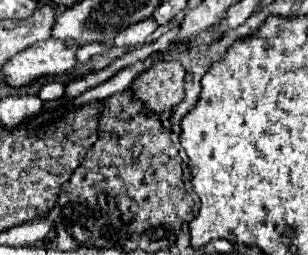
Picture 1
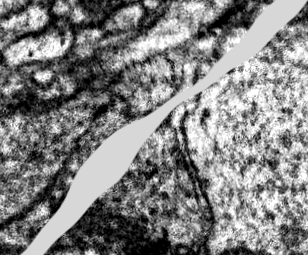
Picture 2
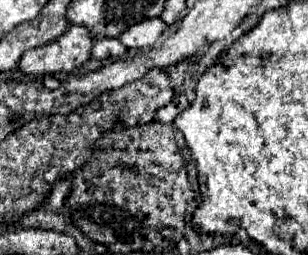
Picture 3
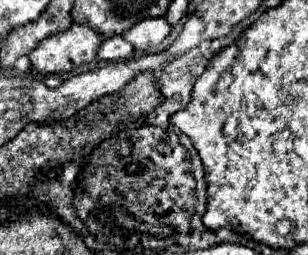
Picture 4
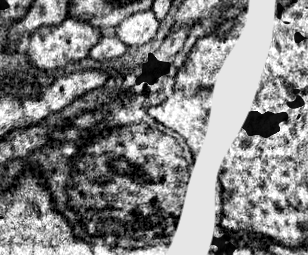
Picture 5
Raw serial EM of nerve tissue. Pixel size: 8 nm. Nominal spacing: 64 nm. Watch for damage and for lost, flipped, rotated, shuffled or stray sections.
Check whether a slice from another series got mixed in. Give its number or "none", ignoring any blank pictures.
none

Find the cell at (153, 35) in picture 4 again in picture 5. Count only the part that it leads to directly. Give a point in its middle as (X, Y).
(140, 29)

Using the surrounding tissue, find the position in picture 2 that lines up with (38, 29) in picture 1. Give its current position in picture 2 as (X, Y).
(28, 18)

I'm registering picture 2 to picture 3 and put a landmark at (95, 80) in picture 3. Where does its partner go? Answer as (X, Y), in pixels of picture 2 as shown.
(87, 71)

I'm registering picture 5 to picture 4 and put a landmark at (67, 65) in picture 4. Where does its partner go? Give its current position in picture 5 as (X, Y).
(58, 62)

